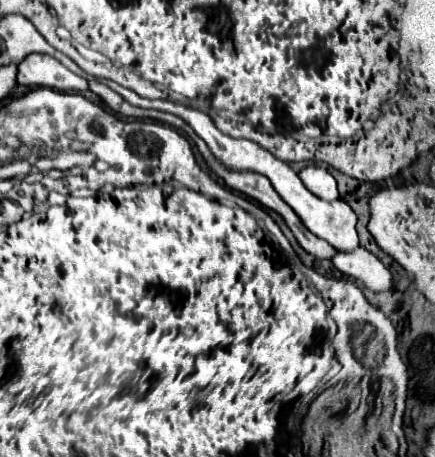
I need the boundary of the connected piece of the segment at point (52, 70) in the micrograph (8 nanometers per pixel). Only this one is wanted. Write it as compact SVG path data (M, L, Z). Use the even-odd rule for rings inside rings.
M28 54L18 64L16 74L18 84L22 86L48 86L52 90L88 90L88 82L82 76L76 76L66 66L62 66L56 58L48 54Z

